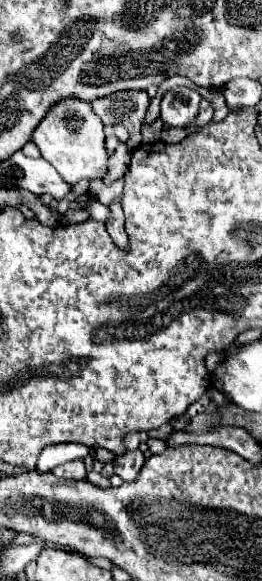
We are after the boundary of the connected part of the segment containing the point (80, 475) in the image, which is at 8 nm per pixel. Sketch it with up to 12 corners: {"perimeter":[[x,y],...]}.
{"perimeter":[[84,461],[64,463],[52,473],[62,479],[86,479]]}

